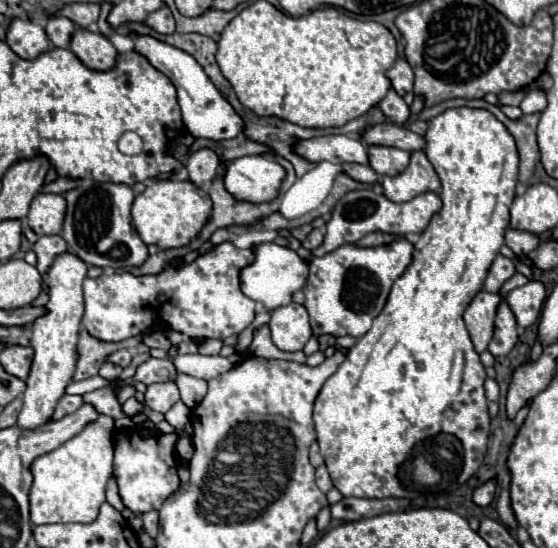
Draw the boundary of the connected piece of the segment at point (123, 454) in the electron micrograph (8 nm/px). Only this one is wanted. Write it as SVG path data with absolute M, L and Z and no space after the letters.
M180 400L176 402L168 412L166 412L166 422L174 428L170 434L160 434L154 436L150 434L144 438L140 430L130 430L130 432L116 432L114 436L114 478L118 482L120 498L126 508L130 508L136 514L144 514L150 510L158 510L162 502L180 486L178 470L176 470L176 444L180 440L180 432L184 424L188 422L190 410L186 404Z

